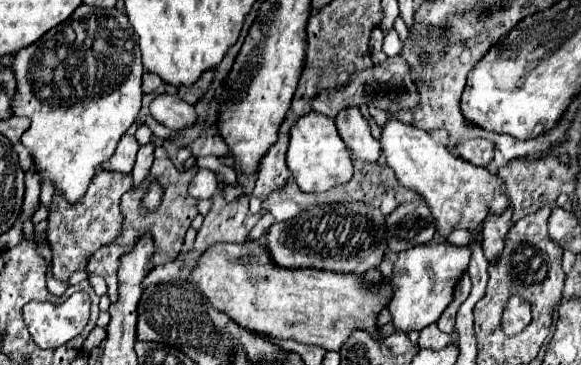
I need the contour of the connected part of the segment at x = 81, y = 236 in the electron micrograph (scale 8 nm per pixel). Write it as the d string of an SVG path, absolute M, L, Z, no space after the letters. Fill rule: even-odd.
M96 172L90 180L88 192L84 194L82 202L76 206L68 206L68 202L54 192L50 214L48 214L48 244L54 246L54 276L58 280L68 282L76 268L86 268L90 256L104 244L112 243L122 230L122 212L120 212L120 198L124 192L132 188L130 174L114 174L114 172Z

